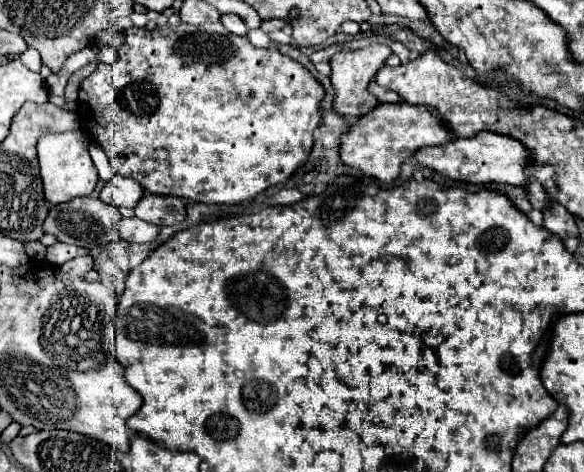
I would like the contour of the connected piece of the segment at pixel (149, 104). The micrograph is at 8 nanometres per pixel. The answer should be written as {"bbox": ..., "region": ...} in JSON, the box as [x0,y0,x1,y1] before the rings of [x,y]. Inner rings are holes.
{"bbox":[80,22,324,204],"region":[[[216,22],[214,26],[202,24],[202,26],[188,26],[188,24],[164,24],[156,28],[128,28],[126,40],[118,50],[118,60],[114,64],[98,62],[96,70],[84,78],[80,84],[80,118],[82,126],[90,130],[92,138],[100,142],[110,158],[110,164],[117,175],[134,178],[140,182],[144,190],[158,196],[180,196],[194,202],[204,204],[240,204],[246,200],[252,200],[256,194],[264,192],[270,186],[284,184],[290,180],[290,176],[308,160],[308,154],[314,144],[314,130],[322,122],[322,108],[320,102],[324,100],[324,88],[322,84],[296,60],[282,54],[280,50],[264,50],[250,46],[248,36],[236,36],[230,32],[222,32],[222,24]]]}

